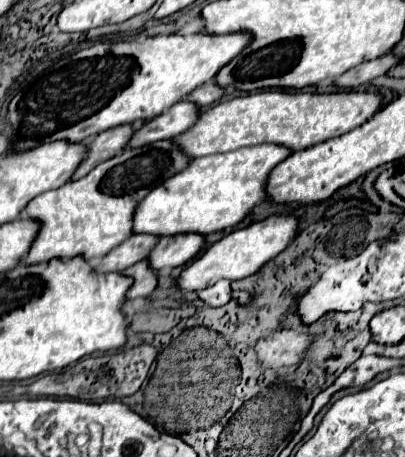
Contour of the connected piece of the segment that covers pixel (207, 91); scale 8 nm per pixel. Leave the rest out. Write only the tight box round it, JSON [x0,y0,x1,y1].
[188,83,222,109]

